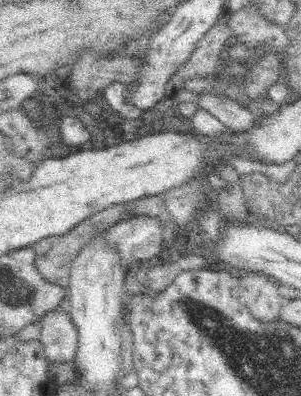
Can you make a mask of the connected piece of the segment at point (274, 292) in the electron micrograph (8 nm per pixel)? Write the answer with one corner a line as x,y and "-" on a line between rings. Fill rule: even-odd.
244,270
240,278
239,299
257,321
280,320
285,295
272,278
261,272

